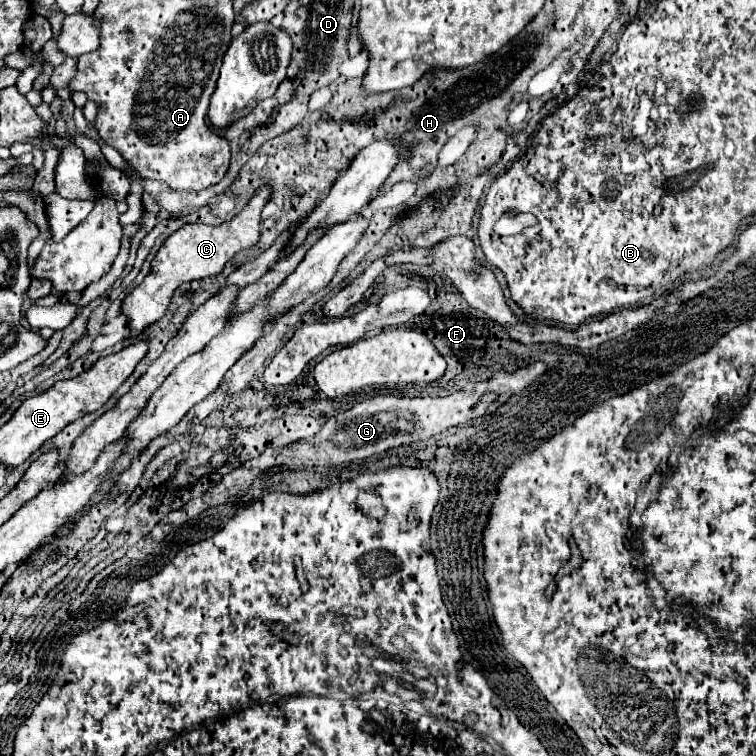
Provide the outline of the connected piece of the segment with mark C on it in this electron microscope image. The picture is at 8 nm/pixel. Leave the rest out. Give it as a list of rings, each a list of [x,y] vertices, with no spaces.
[[[263,184],[255,190],[253,198],[245,204],[245,208],[237,216],[233,216],[231,220],[227,220],[219,226],[209,226],[209,224],[199,224],[199,222],[185,224],[183,228],[179,228],[177,232],[173,232],[165,240],[165,244],[159,248],[157,256],[151,262],[151,272],[123,300],[121,312],[127,316],[131,338],[139,336],[149,324],[157,322],[165,314],[177,286],[181,286],[183,282],[199,280],[203,276],[219,274],[223,270],[223,266],[237,252],[251,248],[259,242],[259,238],[261,238],[261,212],[263,212],[269,196],[271,196],[271,188],[269,188],[269,184]]]

